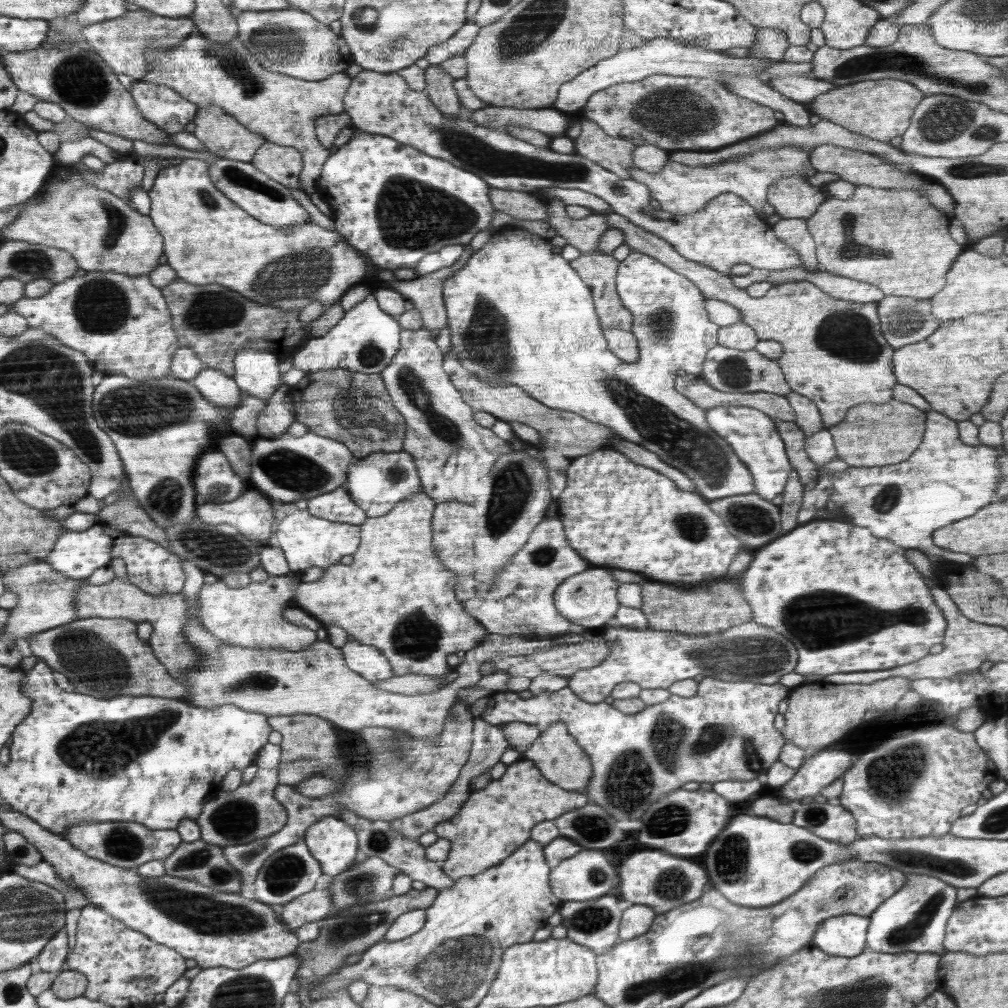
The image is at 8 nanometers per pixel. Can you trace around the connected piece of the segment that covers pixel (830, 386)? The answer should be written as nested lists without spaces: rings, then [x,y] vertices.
[[[611,213],[605,216],[605,221],[608,229],[615,229],[623,235],[622,244],[628,245],[634,251],[649,254],[661,264],[674,270],[674,273],[682,274],[701,290],[705,298],[722,300],[740,310],[742,322],[753,328],[758,341],[773,340],[780,343],[784,353],[777,362],[784,373],[785,381],[792,391],[806,396],[817,406],[826,429],[844,420],[848,409],[853,406],[862,403],[890,402],[893,399],[892,390],[899,383],[896,381],[894,367],[892,367],[892,354],[895,349],[883,338],[876,302],[862,304],[838,300],[808,281],[788,281],[772,285],[762,298],[752,298],[745,289],[734,286],[730,277],[724,277],[716,270],[687,260],[666,240],[635,226],[626,218]]]

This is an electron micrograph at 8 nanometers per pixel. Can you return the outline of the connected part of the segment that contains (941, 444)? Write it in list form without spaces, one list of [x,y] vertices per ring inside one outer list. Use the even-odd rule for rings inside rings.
[[[931,408],[922,442],[910,458],[899,464],[849,467],[844,472],[832,473],[832,493],[825,508],[834,514],[833,519],[866,527],[874,536],[888,538],[902,548],[917,548],[925,555],[942,556],[947,561],[967,565],[976,557],[936,546],[932,534],[992,503],[992,494],[998,487],[996,476],[1000,476],[996,456],[994,447],[968,446],[962,442],[957,421]]]

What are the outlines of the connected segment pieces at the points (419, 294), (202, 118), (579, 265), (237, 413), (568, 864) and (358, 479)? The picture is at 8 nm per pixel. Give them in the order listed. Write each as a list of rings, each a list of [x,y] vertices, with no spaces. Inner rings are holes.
[[[469,244],[464,246],[464,252],[457,264],[410,281],[396,279],[389,286],[410,300],[414,308],[420,312],[423,326],[430,334],[431,340],[436,341],[440,332],[447,326],[443,284],[451,275],[468,263],[472,248]]]
[[[206,105],[206,107],[200,108],[193,121],[195,122],[194,136],[204,144],[206,151],[219,157],[234,159],[240,162],[251,162],[256,150],[264,142],[268,141],[264,135],[248,130],[236,118],[232,117],[230,113],[226,113],[218,105]]]
[[[594,252],[592,254],[581,253],[576,260],[569,262],[570,267],[578,274],[578,277],[590,287],[596,314],[602,330],[613,330],[612,328],[620,328],[627,332],[634,332],[633,314],[628,310],[620,300],[616,290],[617,271],[620,262],[612,255],[604,255],[602,252]]]
[[[246,395],[238,408],[233,412],[231,420],[233,434],[242,435],[249,440],[256,439],[258,437],[258,415],[266,407],[266,403],[268,402],[256,398],[256,396]]]
[[[581,849],[578,854],[558,863],[550,871],[550,888],[552,894],[563,901],[589,901],[616,892],[620,876],[618,870],[606,860],[600,850]]]
[[[404,450],[372,453],[354,460],[348,469],[344,487],[350,494],[350,498],[365,511],[368,518],[388,514],[398,502],[412,498],[412,494],[422,492],[422,483],[420,483],[416,465],[414,465],[414,457]]]

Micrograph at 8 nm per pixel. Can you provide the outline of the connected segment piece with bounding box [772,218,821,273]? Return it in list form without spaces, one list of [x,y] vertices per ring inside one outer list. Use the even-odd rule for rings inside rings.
[[[781,219],[772,226],[772,231],[779,240],[798,252],[799,268],[808,273],[818,273],[821,270],[815,253],[815,243],[808,231],[806,219]]]

